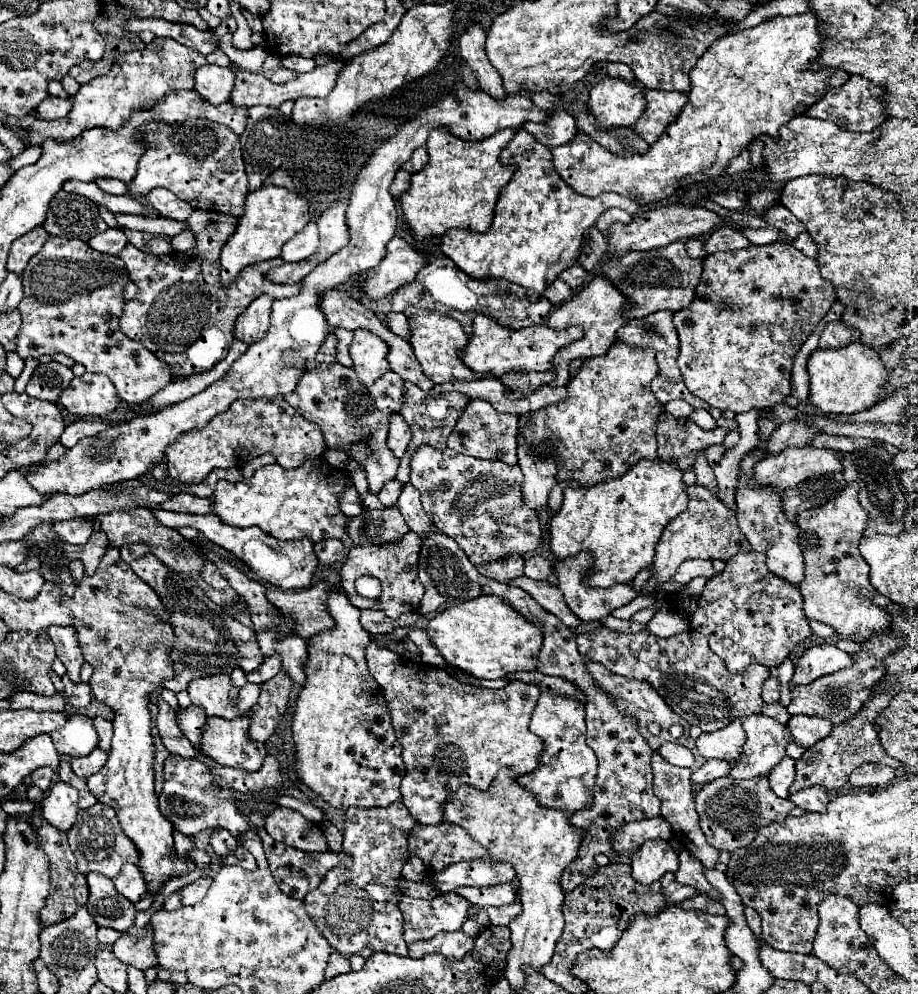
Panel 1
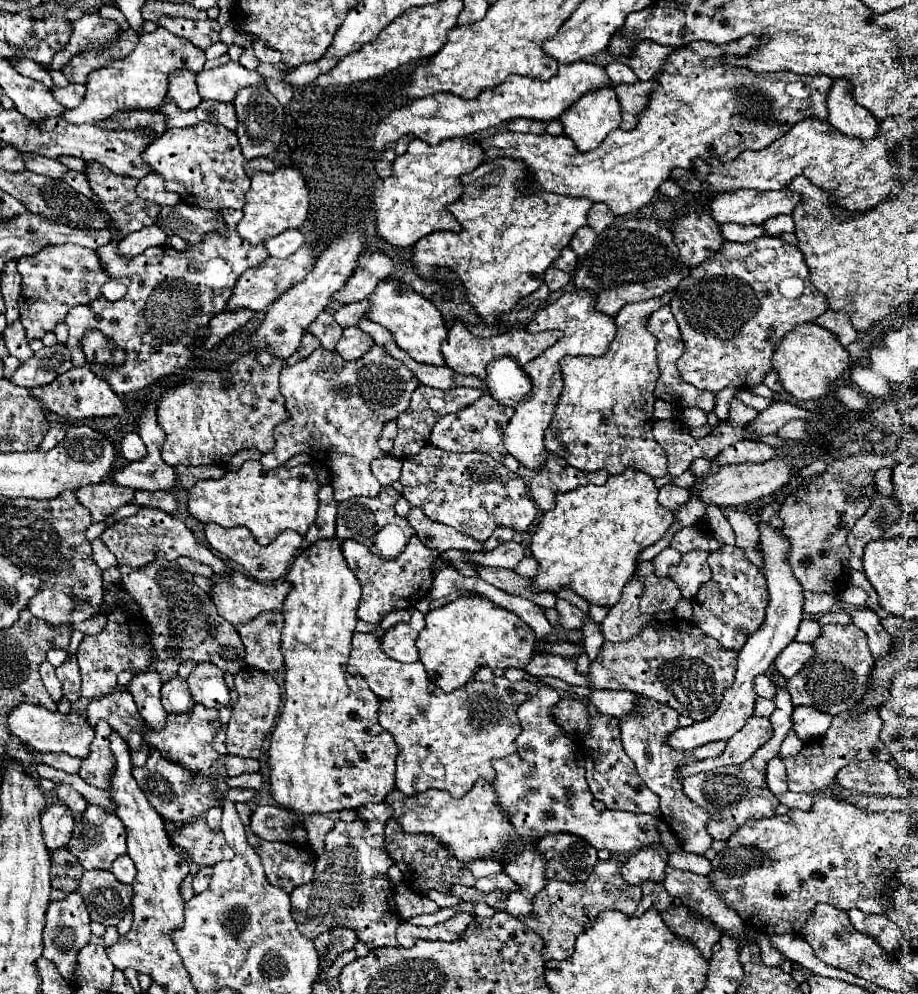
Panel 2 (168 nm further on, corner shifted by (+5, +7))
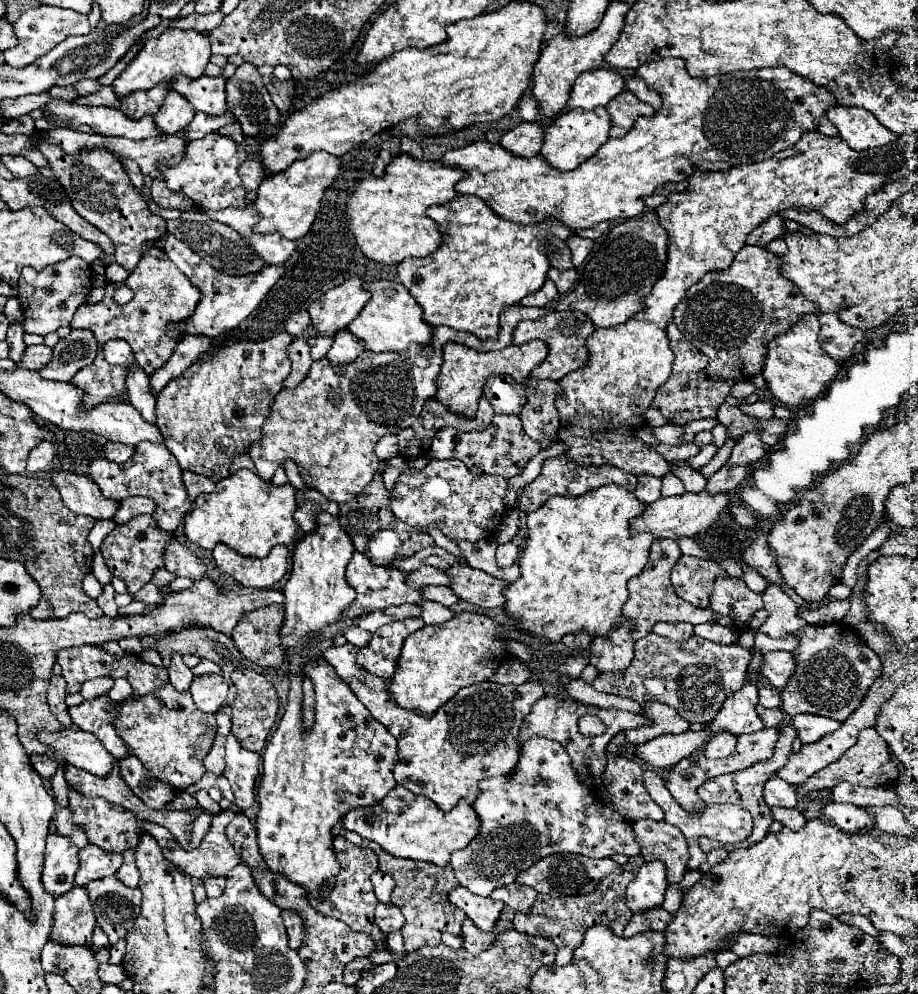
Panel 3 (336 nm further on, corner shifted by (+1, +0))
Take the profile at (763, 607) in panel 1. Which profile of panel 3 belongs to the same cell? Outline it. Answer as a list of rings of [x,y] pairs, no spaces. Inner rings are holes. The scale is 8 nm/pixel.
[[[717,577],[711,595],[709,609],[715,613],[711,623],[729,627],[737,633],[745,631],[755,613],[763,609],[763,599],[759,593],[747,589],[741,577]]]

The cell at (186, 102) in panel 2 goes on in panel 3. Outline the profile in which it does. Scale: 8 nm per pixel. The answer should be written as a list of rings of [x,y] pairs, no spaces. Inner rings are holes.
[[[169,91],[165,97],[165,103],[153,117],[155,117],[157,127],[163,133],[173,135],[179,129],[183,129],[193,119],[193,115],[195,115],[193,105],[189,105],[189,101],[185,101],[185,97],[181,97],[181,93]]]

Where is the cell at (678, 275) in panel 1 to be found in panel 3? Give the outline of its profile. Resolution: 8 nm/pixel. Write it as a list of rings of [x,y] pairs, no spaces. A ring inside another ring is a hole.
[[[645,211],[639,217],[621,221],[609,229],[581,265],[575,289],[561,297],[559,311],[581,311],[595,327],[617,327],[625,323],[639,309],[645,309],[645,297],[649,297],[653,285],[665,273],[667,265],[667,229],[661,227],[655,211]]]

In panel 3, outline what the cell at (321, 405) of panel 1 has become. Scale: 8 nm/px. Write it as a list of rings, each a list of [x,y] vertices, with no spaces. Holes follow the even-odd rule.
[[[515,305],[513,313],[503,313],[501,319],[501,333],[497,339],[489,339],[489,341],[481,341],[477,337],[473,337],[471,333],[465,331],[457,331],[457,329],[449,329],[449,327],[435,327],[435,335],[433,335],[433,343],[429,347],[419,347],[419,345],[411,345],[409,351],[405,353],[361,353],[353,363],[347,365],[331,365],[327,357],[313,361],[307,377],[301,381],[301,385],[293,387],[293,389],[283,389],[279,391],[273,411],[267,417],[265,425],[263,425],[263,437],[259,443],[253,443],[249,447],[249,455],[255,463],[257,475],[263,477],[265,481],[269,481],[275,473],[275,469],[287,461],[293,459],[299,467],[301,467],[301,475],[305,477],[305,483],[311,485],[313,489],[321,491],[327,499],[337,501],[337,503],[345,503],[351,501],[353,497],[361,495],[361,489],[365,489],[365,485],[369,485],[369,481],[373,481],[373,475],[379,467],[379,459],[375,459],[375,443],[389,433],[399,433],[401,429],[409,427],[417,415],[421,413],[423,403],[429,397],[435,397],[437,391],[437,373],[441,367],[441,355],[443,355],[443,345],[447,341],[455,341],[455,343],[463,343],[475,351],[495,351],[495,349],[503,349],[513,341],[513,331],[511,331],[511,323],[507,319],[513,319],[513,329],[517,323],[521,321],[533,321],[539,319],[541,315],[545,315],[547,309],[537,309],[537,307],[521,307]]]

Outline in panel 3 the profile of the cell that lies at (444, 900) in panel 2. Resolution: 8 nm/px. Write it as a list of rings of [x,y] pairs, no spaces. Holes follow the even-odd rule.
[[[469,919],[463,921],[464,947],[473,955],[487,949],[495,941],[494,933],[481,933],[481,931]]]

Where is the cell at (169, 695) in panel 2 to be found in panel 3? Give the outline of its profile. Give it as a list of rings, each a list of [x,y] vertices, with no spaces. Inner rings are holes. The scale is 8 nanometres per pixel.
[[[173,655],[171,665],[169,665],[169,681],[177,691],[189,691],[189,685],[193,681],[193,673],[185,663],[181,661],[181,655]]]

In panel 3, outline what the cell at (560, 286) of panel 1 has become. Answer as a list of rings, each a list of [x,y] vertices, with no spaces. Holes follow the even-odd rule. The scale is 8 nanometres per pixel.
[[[549,269],[549,273],[547,273],[547,277],[555,283],[555,287],[559,289],[559,293],[563,295],[563,293],[567,293],[571,287],[573,287],[573,283],[575,283],[575,269],[571,269],[571,271],[559,271],[559,269]]]

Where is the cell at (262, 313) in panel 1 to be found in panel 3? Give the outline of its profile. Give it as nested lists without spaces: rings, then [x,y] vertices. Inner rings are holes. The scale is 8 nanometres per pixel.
[[[185,337],[181,339],[181,343],[175,347],[173,357],[167,361],[167,365],[163,365],[161,369],[157,369],[157,373],[151,375],[151,389],[157,395],[171,379],[177,379],[179,375],[183,375],[203,353],[207,353],[213,345],[213,339],[209,337]]]

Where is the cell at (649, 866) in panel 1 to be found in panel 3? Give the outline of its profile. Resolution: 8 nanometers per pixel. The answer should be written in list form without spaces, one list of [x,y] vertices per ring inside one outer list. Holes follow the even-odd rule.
[[[649,861],[643,863],[627,887],[627,905],[629,909],[643,911],[651,907],[659,907],[665,899],[665,891],[669,887],[669,881],[665,877],[665,863],[661,861]]]

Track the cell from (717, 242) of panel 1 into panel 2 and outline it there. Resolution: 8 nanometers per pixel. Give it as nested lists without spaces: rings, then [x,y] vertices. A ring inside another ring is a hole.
[[[727,222],[721,226],[721,234],[725,236],[725,240],[731,240],[731,242],[749,242],[749,240],[755,240],[759,236],[765,236],[765,230],[759,224],[743,226],[743,224]]]

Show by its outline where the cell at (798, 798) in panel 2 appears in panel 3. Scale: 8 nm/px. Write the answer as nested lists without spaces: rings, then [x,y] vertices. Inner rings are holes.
[[[777,807],[777,809],[773,809],[773,817],[777,821],[781,821],[785,827],[791,827],[791,829],[801,829],[807,823],[805,815],[801,811],[797,811],[797,809],[781,809],[781,807]]]

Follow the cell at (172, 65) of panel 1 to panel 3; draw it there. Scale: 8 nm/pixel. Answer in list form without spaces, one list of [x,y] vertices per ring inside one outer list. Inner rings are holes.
[[[165,29],[157,39],[151,39],[145,43],[145,47],[139,51],[139,55],[129,63],[129,67],[113,81],[113,91],[119,99],[127,97],[133,91],[149,91],[157,83],[169,83],[177,75],[185,77],[201,77],[211,57],[209,39],[205,33],[197,31],[181,31],[181,29]]]

